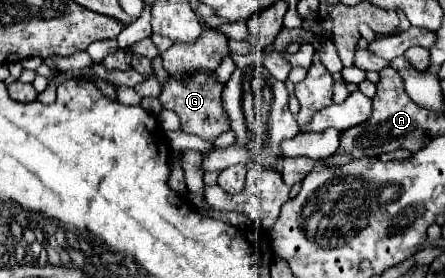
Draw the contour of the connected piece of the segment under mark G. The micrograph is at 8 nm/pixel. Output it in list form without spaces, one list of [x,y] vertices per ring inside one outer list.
[[[215,72],[211,74],[183,74],[183,78],[169,78],[161,86],[159,102],[163,108],[173,110],[181,120],[181,130],[187,134],[195,134],[203,140],[215,140],[223,132],[231,130],[231,120],[223,110],[223,84],[217,80]]]

